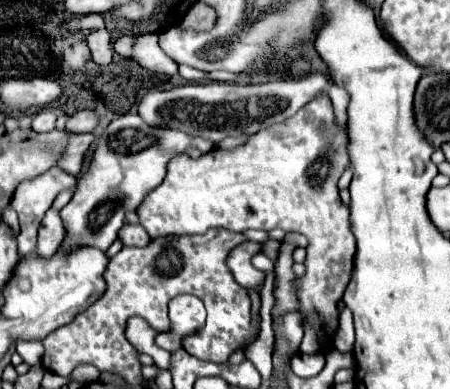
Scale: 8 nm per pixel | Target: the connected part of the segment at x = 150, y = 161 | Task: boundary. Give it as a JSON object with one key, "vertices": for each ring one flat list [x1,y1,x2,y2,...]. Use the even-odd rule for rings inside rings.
{"vertices":[[133,112,113,120,101,134,99,146,93,154,93,162,89,170,79,178,79,186,73,198,59,212,65,226,61,250,67,252,79,246,93,246,107,252,107,248,117,238,117,230,125,222,125,212,137,210,143,198,163,182,167,174,167,162,179,154,185,154,191,148,207,154,213,150,213,142,207,142,207,138,183,134,181,130,147,126,143,118],[111,140,119,146,119,150,109,146]]}

